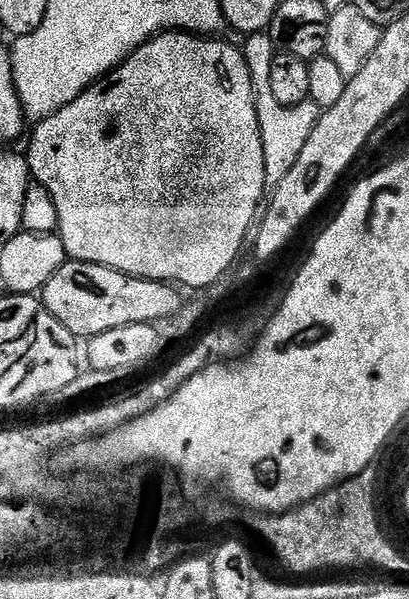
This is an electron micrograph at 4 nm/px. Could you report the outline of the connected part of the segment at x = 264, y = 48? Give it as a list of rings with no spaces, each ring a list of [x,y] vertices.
[[[267,32],[254,33],[242,45],[244,62],[248,64],[252,86],[256,92],[256,110],[258,111],[258,127],[262,135],[262,151],[266,163],[266,186],[274,187],[286,179],[290,167],[298,163],[298,155],[302,155],[302,147],[306,147],[306,139],[314,131],[321,110],[310,99],[300,101],[296,105],[283,105],[274,99],[270,91],[270,63],[274,56],[274,46]]]

